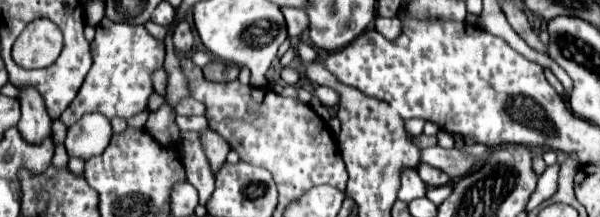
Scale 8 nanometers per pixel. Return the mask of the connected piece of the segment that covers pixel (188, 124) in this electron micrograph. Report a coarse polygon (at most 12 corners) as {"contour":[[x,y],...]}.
{"contour":[[176,117],[180,131],[202,131],[206,117]]}

